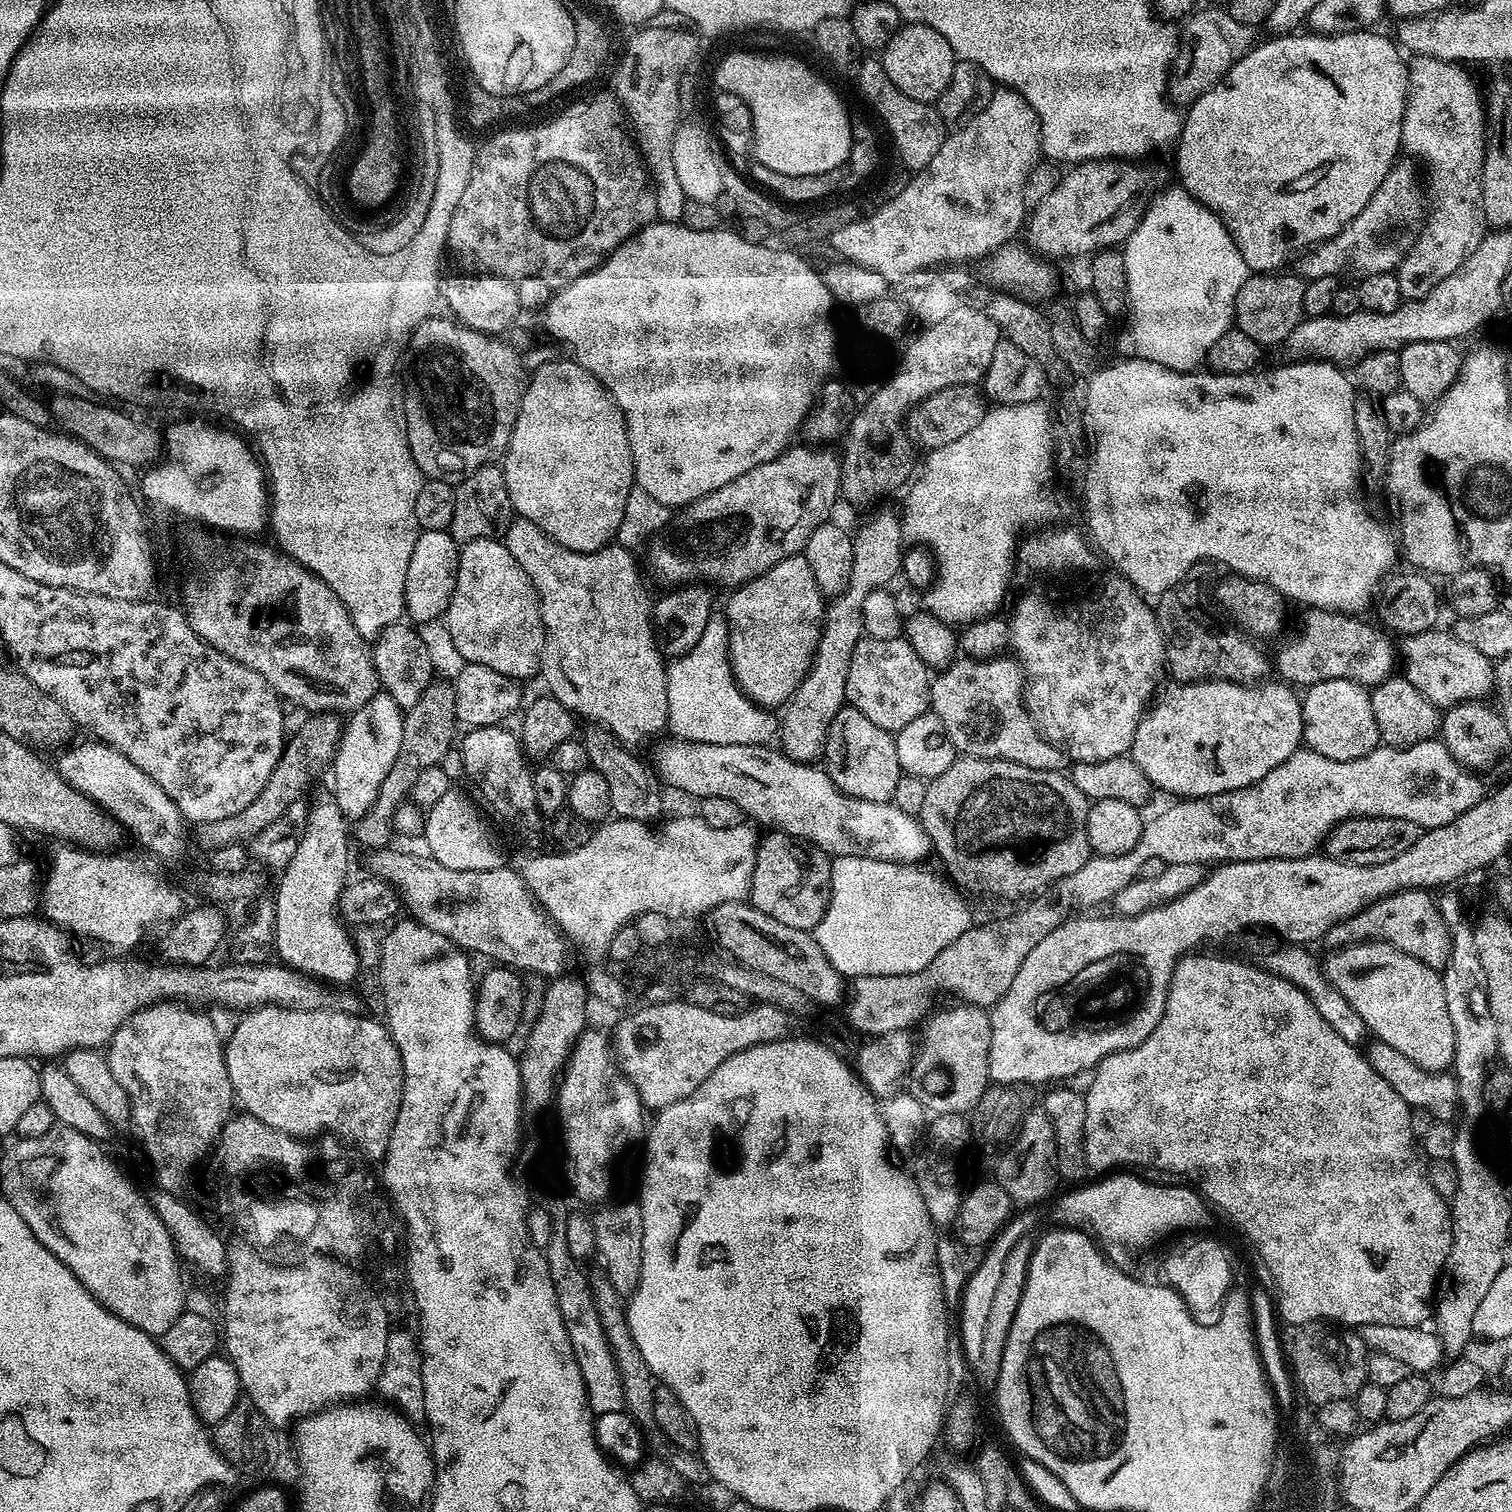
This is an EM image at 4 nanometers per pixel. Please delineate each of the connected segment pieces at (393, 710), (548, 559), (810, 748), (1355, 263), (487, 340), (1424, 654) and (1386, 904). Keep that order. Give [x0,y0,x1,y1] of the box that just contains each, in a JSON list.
[[330,690,403,819],[502,516,668,746],[778,512,903,762],[1295,162,1422,281],[402,318,525,482],[1398,630,1494,710],[1322,888,1451,956]]

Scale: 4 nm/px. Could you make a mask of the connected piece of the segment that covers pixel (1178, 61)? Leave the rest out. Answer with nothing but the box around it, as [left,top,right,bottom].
[1167,7,1254,106]

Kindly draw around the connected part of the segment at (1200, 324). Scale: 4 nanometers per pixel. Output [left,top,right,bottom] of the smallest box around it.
[1122,186,1250,372]

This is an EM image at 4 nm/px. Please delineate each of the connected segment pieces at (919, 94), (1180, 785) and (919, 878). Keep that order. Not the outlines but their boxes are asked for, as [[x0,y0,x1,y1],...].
[[882,23,958,102],[1130,680,1304,798],[814,856,974,978]]

